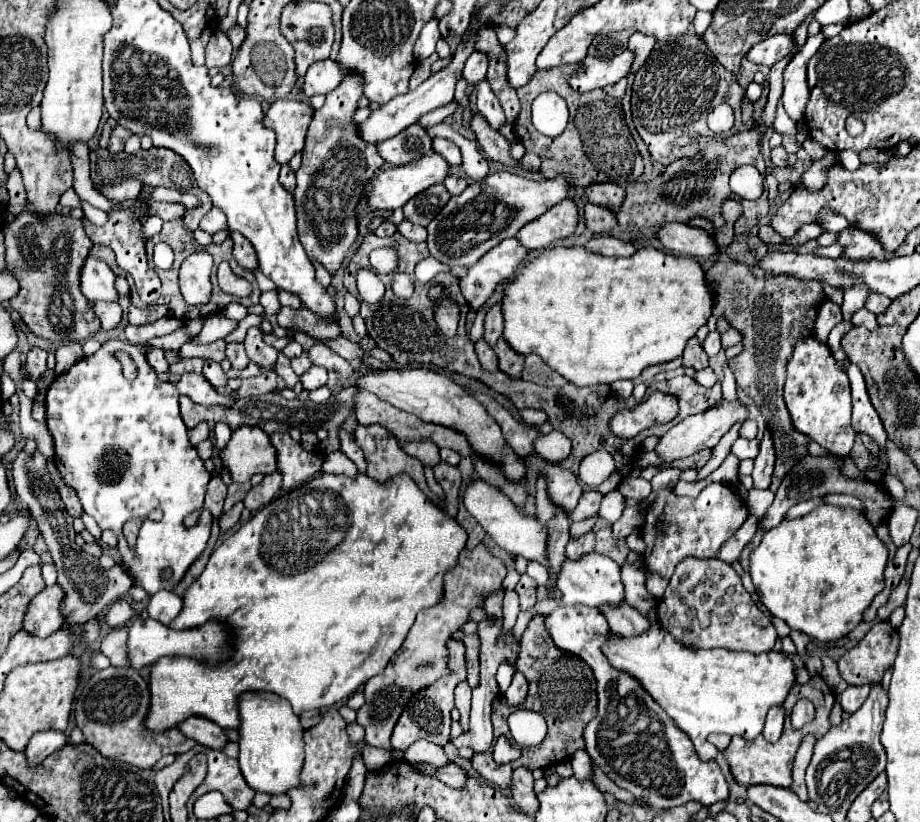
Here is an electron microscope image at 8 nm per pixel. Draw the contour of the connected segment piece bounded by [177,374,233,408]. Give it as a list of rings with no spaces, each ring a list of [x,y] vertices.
[[[183,374],[179,384],[177,384],[179,394],[189,396],[195,404],[203,404],[203,406],[233,406],[233,400],[227,396],[217,394],[211,384],[205,380],[203,374]]]

